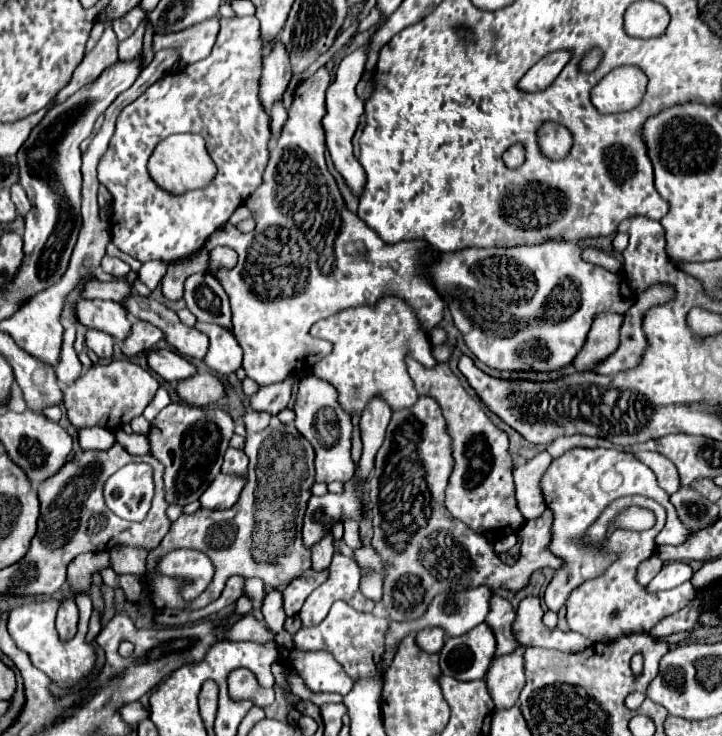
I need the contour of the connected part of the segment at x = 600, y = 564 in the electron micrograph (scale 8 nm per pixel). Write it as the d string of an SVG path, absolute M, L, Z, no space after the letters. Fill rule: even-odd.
M573 448L551 462L551 466L541 476L539 488L545 500L545 506L553 514L549 550L553 556L563 560L563 566L555 570L553 580L549 582L543 594L547 608L553 612L559 612L567 604L571 592L579 584L599 576L615 560L615 554L603 554L593 548L575 544L575 540L585 534L585 530L595 522L595 518L603 512L603 508L611 504L615 498L627 496L627 494L643 494L657 500L661 506L665 506L667 524L659 532L657 544L683 544L691 534L697 534L697 530L691 530L691 528L687 530L687 526L679 520L675 506L669 502L669 494L659 488L653 470L643 462L639 462L629 452L607 450L607 448ZM615 482L619 484L615 486Z

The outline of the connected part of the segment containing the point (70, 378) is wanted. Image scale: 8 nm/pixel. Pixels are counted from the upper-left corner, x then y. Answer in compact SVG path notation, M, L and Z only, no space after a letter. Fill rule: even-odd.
M75 326L67 328L65 330L65 336L63 336L63 352L61 352L61 360L59 364L55 366L55 374L57 374L57 380L61 384L69 384L69 382L75 382L81 372L83 372L83 366L73 350L73 342L75 342Z

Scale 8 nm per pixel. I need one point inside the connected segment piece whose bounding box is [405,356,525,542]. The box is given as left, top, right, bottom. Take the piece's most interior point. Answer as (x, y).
(480, 493)

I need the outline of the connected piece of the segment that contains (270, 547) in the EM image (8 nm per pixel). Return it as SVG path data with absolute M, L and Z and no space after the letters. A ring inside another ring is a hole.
M271 424L263 432L247 434L245 454L249 456L249 474L239 502L223 512L199 508L191 516L181 514L179 520L171 524L171 530L159 548L147 556L145 573L149 574L155 572L159 560L171 550L199 550L207 554L215 566L211 584L193 602L185 602L180 595L177 579L161 574L151 576L149 596L155 608L205 608L219 598L223 584L231 576L261 578L267 590L277 590L303 576L303 572L311 568L311 550L307 550L301 540L303 516L311 498L311 486L315 484L315 452L311 444L297 432L293 424ZM277 500L281 504L277 504Z

